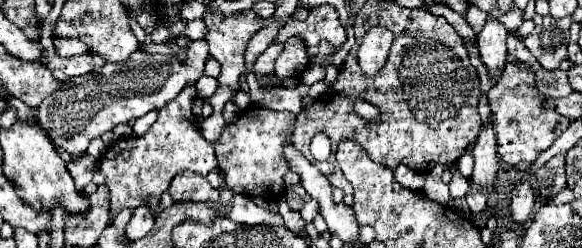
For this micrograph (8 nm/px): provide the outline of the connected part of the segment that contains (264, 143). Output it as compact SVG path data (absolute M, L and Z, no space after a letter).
M252 106L248 108L248 112L242 112L236 122L228 124L222 130L222 136L216 142L218 168L224 172L226 184L236 194L248 192L266 200L279 197L284 190L284 174L288 172L288 162L282 154L282 148L288 136L292 134L292 128L292 112L276 112L260 106Z

